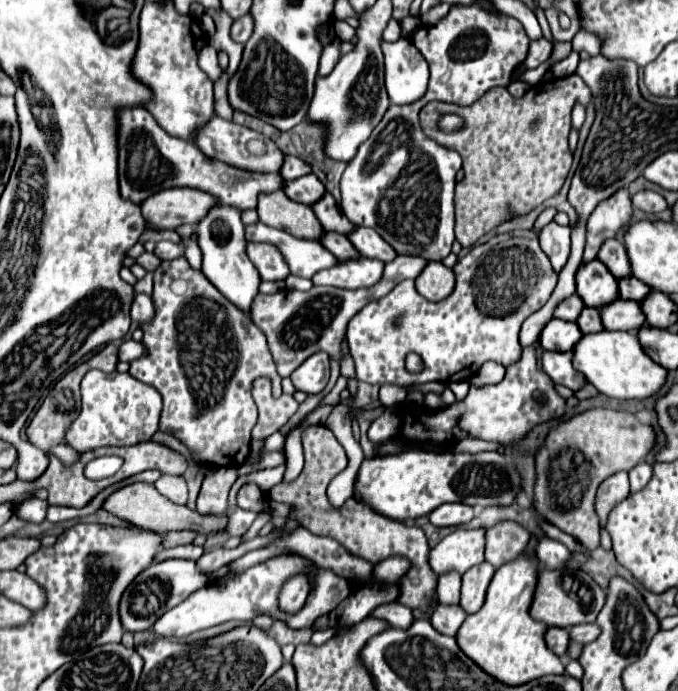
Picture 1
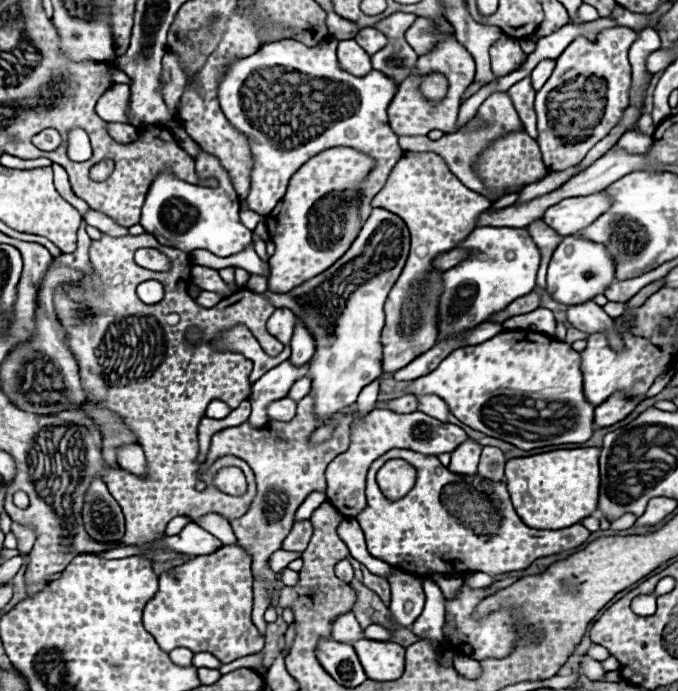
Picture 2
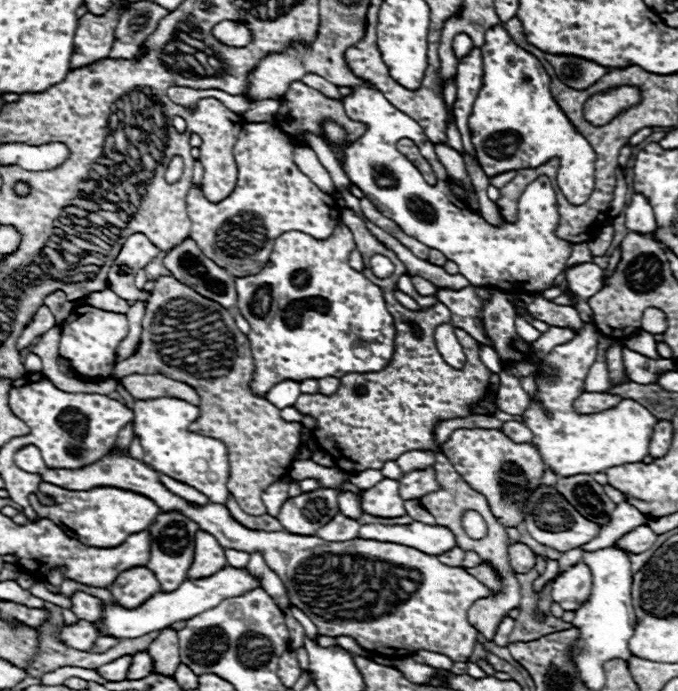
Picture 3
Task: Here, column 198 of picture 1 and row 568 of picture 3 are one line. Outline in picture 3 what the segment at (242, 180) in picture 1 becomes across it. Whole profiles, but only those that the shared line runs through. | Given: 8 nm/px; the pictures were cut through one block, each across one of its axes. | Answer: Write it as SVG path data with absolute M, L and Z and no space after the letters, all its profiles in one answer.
M160 512L156 516L154 524L150 526L152 546L150 546L150 560L146 566L150 566L150 570L158 576L162 590L172 592L182 584L182 580L186 580L186 574L194 560L194 536L198 530L200 530L198 524L194 524L192 520L184 518L178 512Z

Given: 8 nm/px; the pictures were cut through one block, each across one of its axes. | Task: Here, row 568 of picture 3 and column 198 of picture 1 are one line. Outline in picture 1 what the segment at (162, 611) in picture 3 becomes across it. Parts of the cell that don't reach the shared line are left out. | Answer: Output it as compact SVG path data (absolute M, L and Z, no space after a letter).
M216 202L208 214L196 224L198 246L202 250L202 274L242 312L250 312L250 302L258 294L260 278L258 270L246 256L246 240L244 240L244 224L240 220L240 210L236 206L228 206L224 202Z

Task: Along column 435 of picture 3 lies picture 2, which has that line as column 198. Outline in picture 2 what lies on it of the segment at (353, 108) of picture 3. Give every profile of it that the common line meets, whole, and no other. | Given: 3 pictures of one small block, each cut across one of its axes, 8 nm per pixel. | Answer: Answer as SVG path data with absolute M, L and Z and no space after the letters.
M200 148L196 154L198 162L198 174L200 176L216 176L220 186L218 188L206 188L188 184L170 170L162 170L152 180L144 206L142 206L142 220L146 232L154 236L162 236L168 242L162 246L174 246L184 252L192 250L210 250L216 256L232 256L240 250L244 250L252 242L252 230L242 226L238 214L240 214L240 198L234 192L232 180L228 172L222 168L220 160Z

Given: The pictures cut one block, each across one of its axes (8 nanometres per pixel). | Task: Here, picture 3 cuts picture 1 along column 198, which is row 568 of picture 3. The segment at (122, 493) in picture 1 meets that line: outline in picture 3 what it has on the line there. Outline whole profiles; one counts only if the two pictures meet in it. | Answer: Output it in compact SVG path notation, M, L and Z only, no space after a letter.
M512 542L508 546L508 558L510 558L510 566L514 568L514 572L518 574L526 574L534 568L536 564L536 554L530 546L522 544L522 542Z

